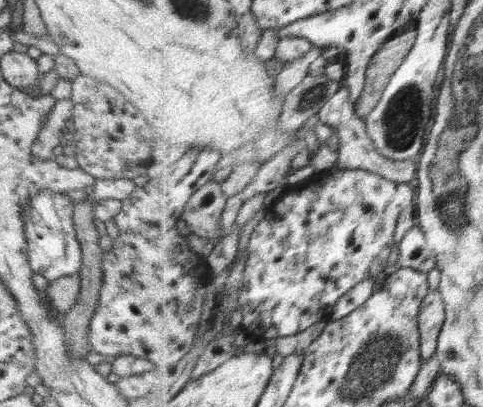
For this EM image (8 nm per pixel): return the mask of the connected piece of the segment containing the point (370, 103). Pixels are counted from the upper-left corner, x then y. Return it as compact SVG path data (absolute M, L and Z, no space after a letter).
M416 28L403 36L393 36L373 57L368 70L368 83L358 102L357 113L362 119L368 118L376 110L388 84L416 46L418 35Z

